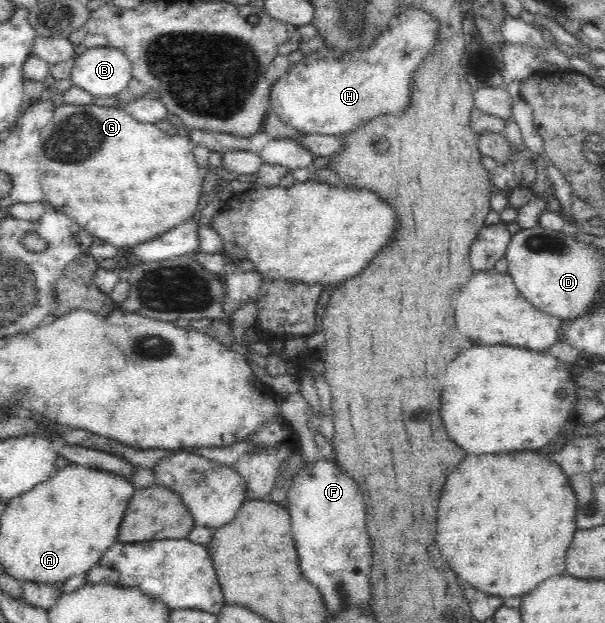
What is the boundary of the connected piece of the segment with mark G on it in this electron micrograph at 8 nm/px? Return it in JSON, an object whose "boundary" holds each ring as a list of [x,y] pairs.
{"boundary":[[[62,104],[56,107],[55,115],[51,122],[43,129],[41,141],[38,147],[37,159],[40,165],[41,188],[45,199],[54,211],[64,213],[70,217],[75,224],[87,230],[93,237],[98,237],[103,242],[110,243],[117,248],[133,248],[159,237],[168,229],[173,229],[176,225],[181,225],[191,221],[202,195],[203,173],[198,167],[189,137],[168,135],[159,130],[153,123],[141,123],[129,114],[125,107],[97,107],[97,105],[71,105]]]}

